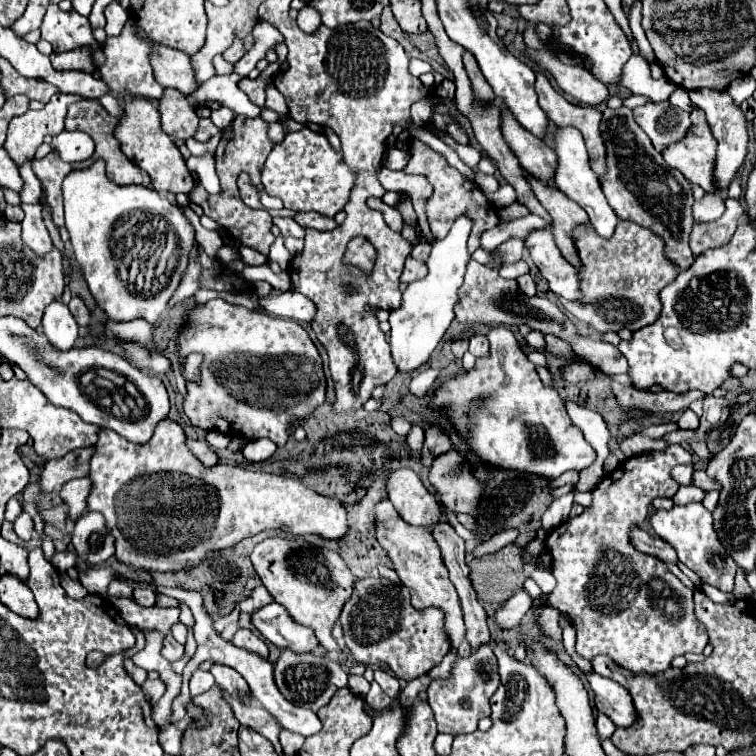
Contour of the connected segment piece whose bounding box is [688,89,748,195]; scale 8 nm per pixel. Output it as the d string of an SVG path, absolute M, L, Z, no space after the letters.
M702 89L702 91L688 91L688 95L690 95L690 99L692 99L694 105L698 105L700 109L704 109L706 121L710 125L710 131L712 131L712 135L718 141L718 151L716 151L716 163L714 163L712 177L714 177L716 193L718 195L726 195L728 187L730 187L730 181L734 179L736 171L742 167L744 157L746 157L748 133L746 133L744 113L740 111L740 107L734 105L732 97L728 93L724 93L724 91L706 91L706 89Z

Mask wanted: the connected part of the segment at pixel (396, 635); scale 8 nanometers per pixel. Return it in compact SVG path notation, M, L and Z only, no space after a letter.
M382 577L360 579L354 587L352 599L340 613L346 647L352 659L362 665L386 667L404 681L412 681L428 673L446 655L450 639L443 619L444 614L438 608L419 611L412 607L406 587Z

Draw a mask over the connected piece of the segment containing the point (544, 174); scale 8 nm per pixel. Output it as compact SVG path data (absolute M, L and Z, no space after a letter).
M502 107L502 135L528 173L554 185L550 181L554 171L554 151L542 139L524 129L506 107Z

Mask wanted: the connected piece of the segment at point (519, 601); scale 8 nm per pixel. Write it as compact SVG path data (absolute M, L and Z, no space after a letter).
M518 591L512 599L508 599L496 613L494 613L494 621L500 629L510 629L514 625L520 623L520 619L528 613L528 609L532 607L532 599L528 597L528 593Z

